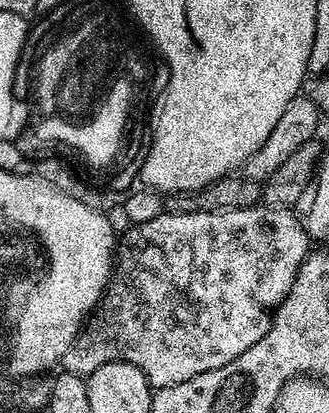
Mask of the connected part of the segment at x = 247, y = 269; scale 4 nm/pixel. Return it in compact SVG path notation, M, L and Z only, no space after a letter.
M255 206L227 212L168 212L163 210L156 218L152 218L152 222L135 224L127 229L123 236L121 233L120 239L117 241L116 263L113 265L113 273L102 298L90 313L81 332L68 346L68 350L64 351L60 368L63 372L71 372L85 378L91 376L97 368L108 362L125 360L126 363L136 366L144 373L146 381L154 390L176 386L180 382L188 382L188 378L196 378L196 374L204 374L208 370L220 370L220 366L228 366L228 362L232 362L240 354L244 354L244 350L248 350L248 346L256 346L256 342L260 342L260 338L264 338L264 334L268 334L272 310L276 309L282 303L282 299L290 293L294 276L305 262L306 255L312 251L312 241L305 223L289 208Z

